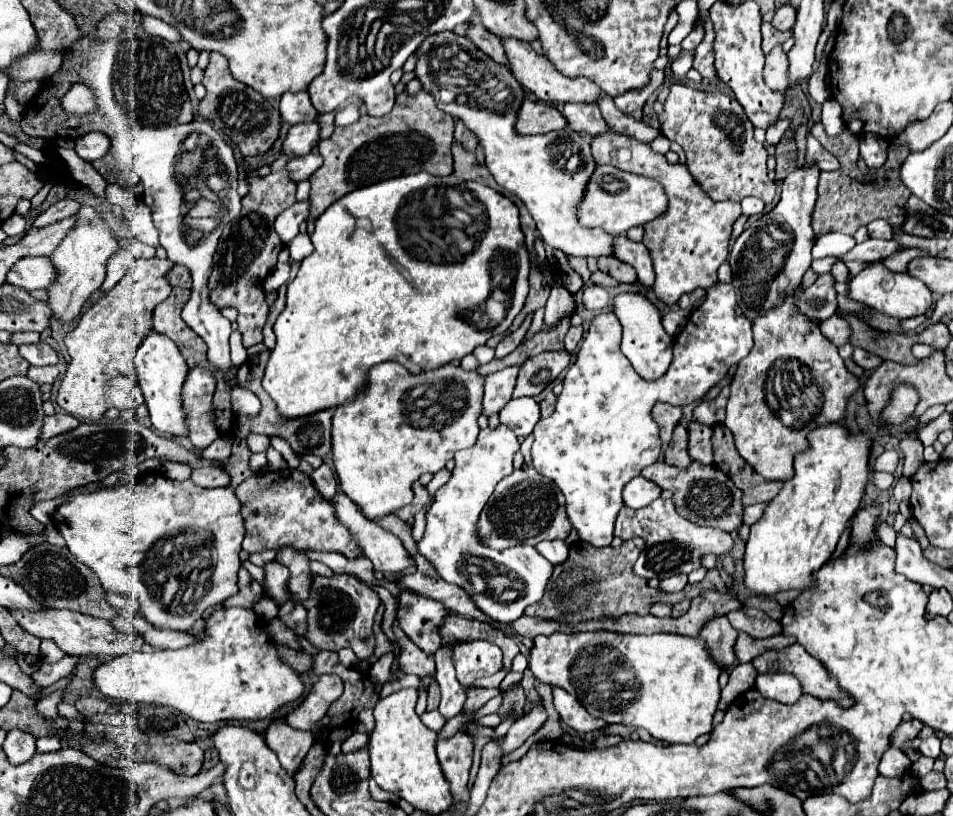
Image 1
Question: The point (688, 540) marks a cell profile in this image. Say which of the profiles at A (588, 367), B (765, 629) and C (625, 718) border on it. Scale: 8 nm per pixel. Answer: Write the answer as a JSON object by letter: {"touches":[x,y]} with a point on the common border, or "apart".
{"A":{"touches":[616,520]},"B":"apart","C":"apart"}

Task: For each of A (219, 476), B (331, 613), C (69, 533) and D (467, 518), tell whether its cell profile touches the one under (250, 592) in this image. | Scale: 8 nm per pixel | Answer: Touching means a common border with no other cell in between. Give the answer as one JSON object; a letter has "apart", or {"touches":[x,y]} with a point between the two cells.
{"A":"apart","B":"apart","C":{"touches":[237,586]},"D":"apart"}

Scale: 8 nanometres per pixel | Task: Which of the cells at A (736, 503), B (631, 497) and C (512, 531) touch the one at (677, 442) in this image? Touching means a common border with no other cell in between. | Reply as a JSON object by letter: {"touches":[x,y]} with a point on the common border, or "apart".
{"A":{"touches":[677,465]},"B":"apart","C":"apart"}

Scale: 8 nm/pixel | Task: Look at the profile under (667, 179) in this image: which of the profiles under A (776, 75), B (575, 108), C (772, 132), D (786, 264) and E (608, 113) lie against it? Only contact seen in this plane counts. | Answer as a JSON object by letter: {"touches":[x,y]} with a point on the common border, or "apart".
{"A":"apart","B":{"touches":[599,133]},"C":"apart","D":{"touches":[728,252]},"E":{"touches":[628,135]}}

